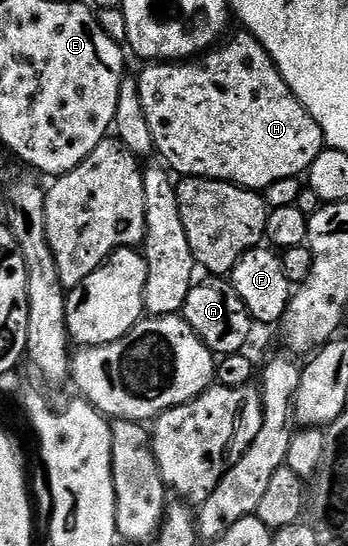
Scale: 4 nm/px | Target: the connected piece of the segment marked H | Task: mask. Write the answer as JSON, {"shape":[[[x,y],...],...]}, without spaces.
{"shape":[[[239,30],[239,35],[234,35],[226,44],[215,46],[205,52],[201,57],[193,61],[154,61],[137,76],[138,88],[140,89],[140,101],[144,105],[144,117],[148,117],[148,129],[152,129],[155,152],[174,171],[179,171],[179,176],[192,179],[219,179],[222,183],[234,183],[238,187],[246,187],[250,191],[265,192],[268,185],[276,185],[276,181],[284,181],[284,177],[302,177],[307,174],[316,161],[316,157],[324,149],[324,140],[320,125],[306,111],[306,106],[292,93],[292,89],[284,81],[284,77],[278,72],[278,67],[272,61],[272,57],[260,45],[260,41],[249,31]]]}

